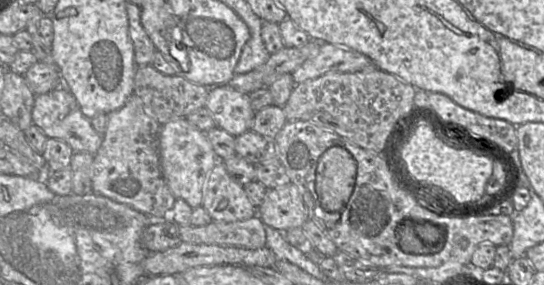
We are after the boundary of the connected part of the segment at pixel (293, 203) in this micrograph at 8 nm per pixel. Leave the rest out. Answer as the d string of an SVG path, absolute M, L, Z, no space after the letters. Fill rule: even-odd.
M291 184L267 189L265 198L256 207L258 217L267 228L288 231L300 228L308 218L301 193Z

